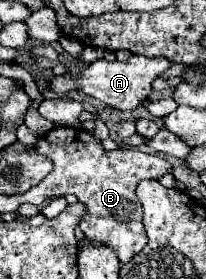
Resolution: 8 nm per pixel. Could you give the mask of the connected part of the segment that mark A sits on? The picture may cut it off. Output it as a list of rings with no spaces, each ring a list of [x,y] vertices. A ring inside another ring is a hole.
[[[132,55],[128,61],[120,63],[120,61],[112,61],[108,63],[106,59],[100,59],[100,61],[94,61],[90,63],[82,73],[80,77],[74,77],[70,73],[66,75],[60,75],[60,77],[54,77],[52,79],[52,89],[58,93],[58,95],[64,95],[66,91],[70,89],[82,89],[84,93],[100,99],[102,103],[114,107],[114,109],[122,109],[122,111],[130,111],[130,109],[136,109],[140,107],[148,97],[150,93],[154,91],[152,83],[162,77],[164,71],[168,71],[172,65],[176,65],[174,61],[166,59],[166,57],[144,57],[144,55]]]

